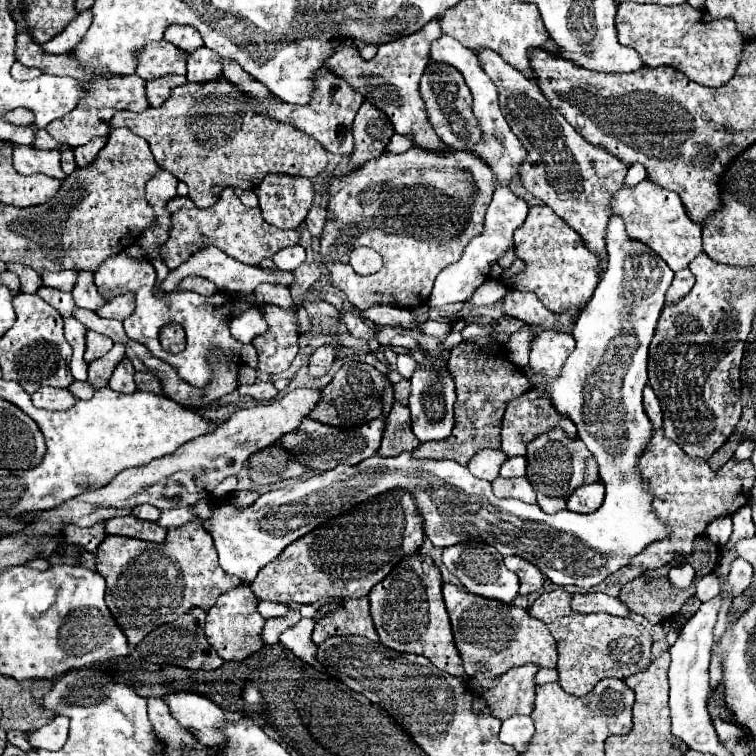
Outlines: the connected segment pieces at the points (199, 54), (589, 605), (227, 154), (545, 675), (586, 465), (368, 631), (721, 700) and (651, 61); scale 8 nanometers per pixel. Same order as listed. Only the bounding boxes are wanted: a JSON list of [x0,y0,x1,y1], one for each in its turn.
[[187,47,221,81],[571,593,631,617],[111,83,327,209],[535,669,557,685],[527,429,599,513],[313,597,379,645],[709,685,737,721],[615,1,745,87]]

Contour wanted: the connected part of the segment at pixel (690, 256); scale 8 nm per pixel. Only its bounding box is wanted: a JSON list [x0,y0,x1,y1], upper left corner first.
[611,179,703,271]

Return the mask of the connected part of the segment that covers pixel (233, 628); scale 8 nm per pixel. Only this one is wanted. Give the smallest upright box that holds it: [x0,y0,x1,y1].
[207,583,265,661]

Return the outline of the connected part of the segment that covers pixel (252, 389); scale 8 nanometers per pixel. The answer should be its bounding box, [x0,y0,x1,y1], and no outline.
[237,382,279,400]

